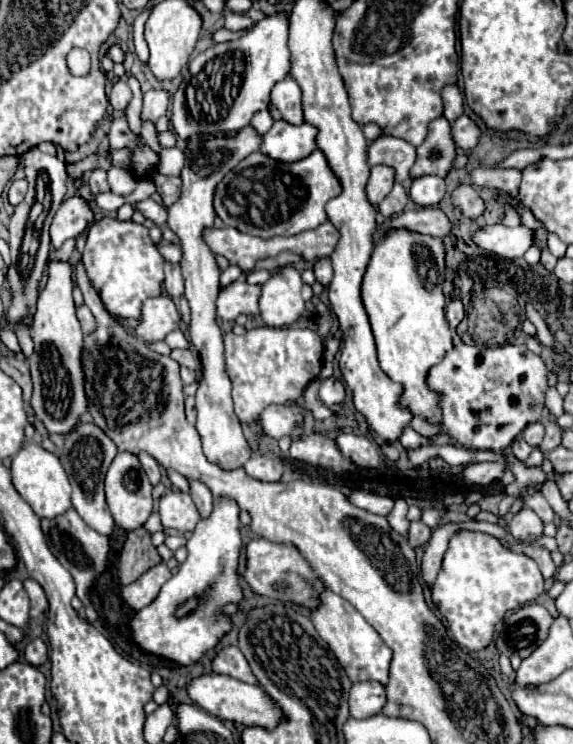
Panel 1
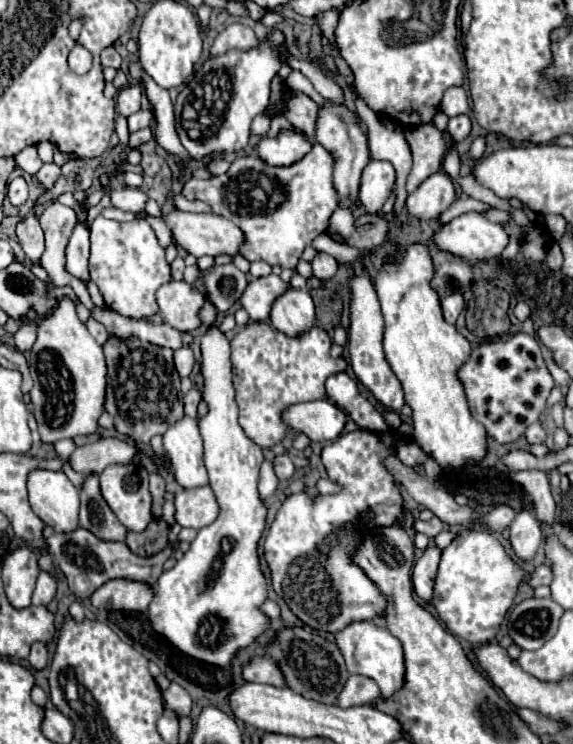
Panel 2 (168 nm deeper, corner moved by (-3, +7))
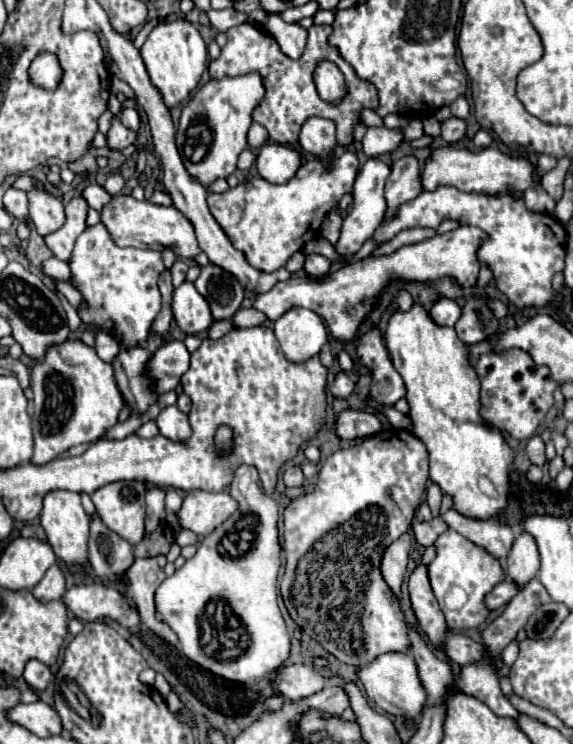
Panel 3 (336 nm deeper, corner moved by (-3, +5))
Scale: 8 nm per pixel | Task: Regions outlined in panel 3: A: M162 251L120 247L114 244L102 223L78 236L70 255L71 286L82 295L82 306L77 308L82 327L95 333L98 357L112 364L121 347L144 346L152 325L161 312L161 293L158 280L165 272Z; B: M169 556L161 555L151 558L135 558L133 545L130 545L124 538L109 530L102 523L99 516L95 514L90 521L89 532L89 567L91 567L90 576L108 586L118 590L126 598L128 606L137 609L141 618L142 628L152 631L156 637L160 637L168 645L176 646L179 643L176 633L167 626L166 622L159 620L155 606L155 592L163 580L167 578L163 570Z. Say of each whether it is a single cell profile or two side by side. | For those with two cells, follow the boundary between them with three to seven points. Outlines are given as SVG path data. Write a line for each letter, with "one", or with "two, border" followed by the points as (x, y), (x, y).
A: two, border (95, 333), (99, 330), (109, 333), (120, 347)
B: two, border (135, 558), (125, 572), (124, 578), (126, 580), (126, 593), (137, 608)

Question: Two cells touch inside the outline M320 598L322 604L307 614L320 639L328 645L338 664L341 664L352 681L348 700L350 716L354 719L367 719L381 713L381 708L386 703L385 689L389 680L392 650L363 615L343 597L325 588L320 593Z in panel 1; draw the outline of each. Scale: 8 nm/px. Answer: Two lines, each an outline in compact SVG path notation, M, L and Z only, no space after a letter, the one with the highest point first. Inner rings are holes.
M329 588L320 593L322 604L317 609L307 612L320 639L328 645L328 648L338 664L345 669L352 683L362 681L375 681L386 686L389 680L392 650L383 638L373 629L363 615L339 595L333 593Z
M362 681L352 683L348 709L354 719L367 719L372 715L381 713L386 703L386 686L375 681Z

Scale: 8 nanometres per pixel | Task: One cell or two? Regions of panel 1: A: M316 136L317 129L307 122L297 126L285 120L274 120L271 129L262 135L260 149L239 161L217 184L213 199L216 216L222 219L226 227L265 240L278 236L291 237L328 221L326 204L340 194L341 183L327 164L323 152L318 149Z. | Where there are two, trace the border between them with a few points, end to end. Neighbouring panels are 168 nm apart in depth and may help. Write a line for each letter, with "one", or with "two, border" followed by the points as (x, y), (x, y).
A: two, border (317, 148), (303, 158), (293, 162), (274, 160), (258, 150)

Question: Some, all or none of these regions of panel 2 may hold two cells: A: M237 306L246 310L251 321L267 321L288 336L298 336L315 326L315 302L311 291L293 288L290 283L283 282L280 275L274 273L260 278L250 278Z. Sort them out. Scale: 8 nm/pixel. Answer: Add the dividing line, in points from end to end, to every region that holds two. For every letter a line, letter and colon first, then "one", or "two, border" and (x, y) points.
A: two, border (291, 287), (288, 287), (271, 304), (268, 321)

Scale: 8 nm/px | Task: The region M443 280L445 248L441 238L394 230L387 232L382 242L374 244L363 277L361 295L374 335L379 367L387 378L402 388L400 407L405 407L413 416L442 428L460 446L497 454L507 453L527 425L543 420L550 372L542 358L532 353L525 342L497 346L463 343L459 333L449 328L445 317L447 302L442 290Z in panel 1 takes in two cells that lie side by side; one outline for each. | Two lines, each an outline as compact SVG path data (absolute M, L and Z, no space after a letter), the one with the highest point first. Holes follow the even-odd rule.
M394 230L386 233L382 242L374 244L373 253L371 254L371 260L369 260L369 266L366 269L365 276L363 277L361 295L363 305L365 306L365 312L367 312L370 327L374 335L376 344L377 359L379 360L379 367L387 378L391 379L395 383L399 384L402 388L401 395L399 397L400 407L405 407L413 416L423 418L424 421L428 421L433 425L437 425L442 428L442 409L441 409L441 396L436 391L431 390L427 385L427 374L431 370L431 367L438 365L441 360L444 359L447 352L453 350L453 330L449 328L449 323L445 317L444 307L446 306L446 298L443 294L443 280L445 280L445 248L441 238L430 237L430 235L415 234L412 231L406 230Z
M457 332L453 333L452 338L453 350L447 352L444 359L431 367L427 374L428 387L441 396L442 430L460 446L468 449L507 453L527 425L543 420L550 372L542 358L532 353L525 342L521 342L521 345L513 345L515 342L511 342L497 346L477 346L463 343Z

